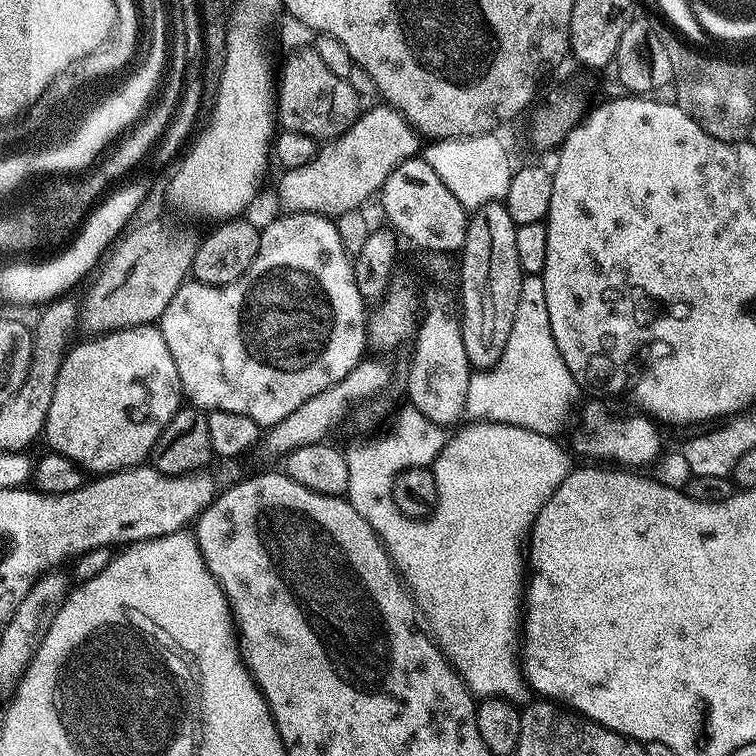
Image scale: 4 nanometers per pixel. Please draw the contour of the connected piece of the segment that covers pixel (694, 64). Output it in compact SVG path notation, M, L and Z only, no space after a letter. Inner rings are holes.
M659 22L656 30L669 53L676 107L682 109L691 120L702 125L712 137L733 142L741 139L753 119L753 70L740 62L702 54L704 52L690 47L665 23Z

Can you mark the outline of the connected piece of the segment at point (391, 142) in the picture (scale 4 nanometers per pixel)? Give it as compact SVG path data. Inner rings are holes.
M379 106L361 111L343 136L321 143L306 166L281 171L276 192L285 213L313 212L337 218L344 211L363 209L367 200L384 187L386 178L404 160L421 151L422 140L415 128L395 108ZM417 151L417 152L416 152Z

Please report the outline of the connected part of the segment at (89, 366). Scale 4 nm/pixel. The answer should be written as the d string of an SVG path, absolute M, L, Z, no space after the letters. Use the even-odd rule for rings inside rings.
M143 324L137 328L123 328L88 338L85 344L65 351L42 436L45 441L48 439L47 447L51 451L70 458L85 473L123 472L126 468L143 465L151 457L152 447L180 407L182 389L178 366L174 366L174 358L159 327Z

